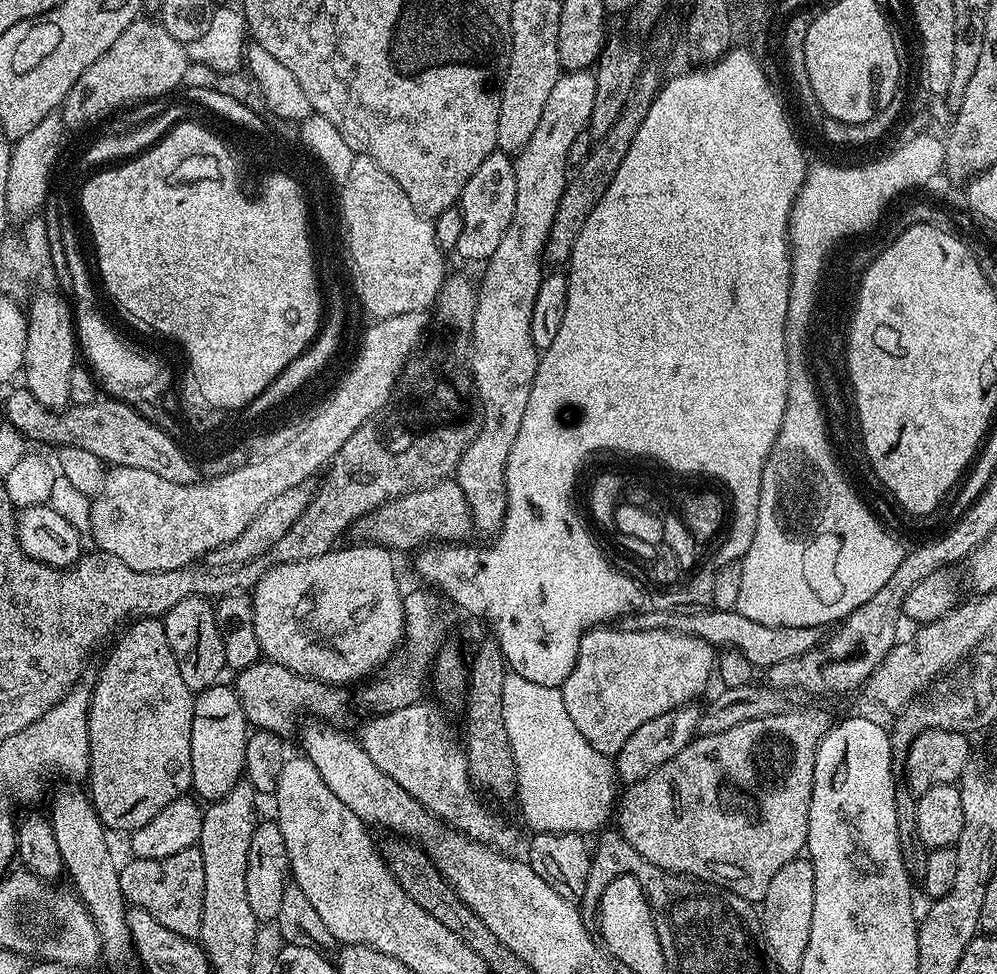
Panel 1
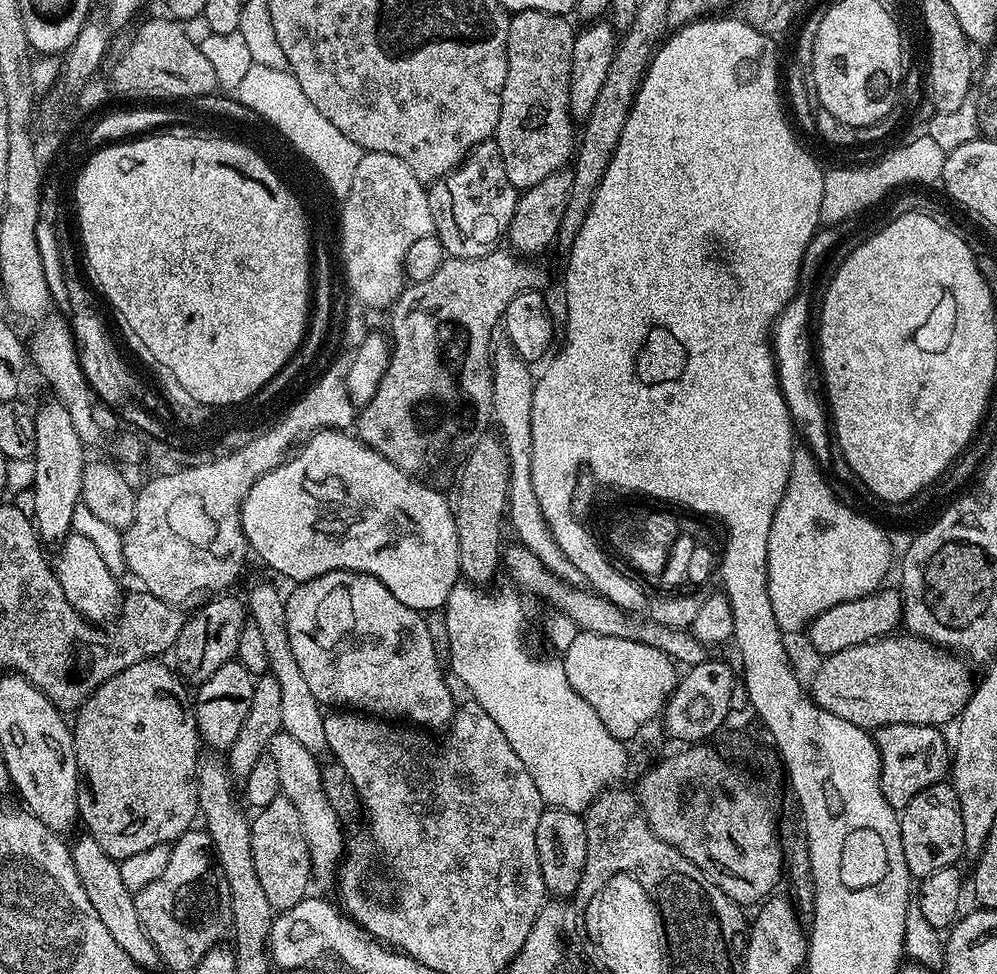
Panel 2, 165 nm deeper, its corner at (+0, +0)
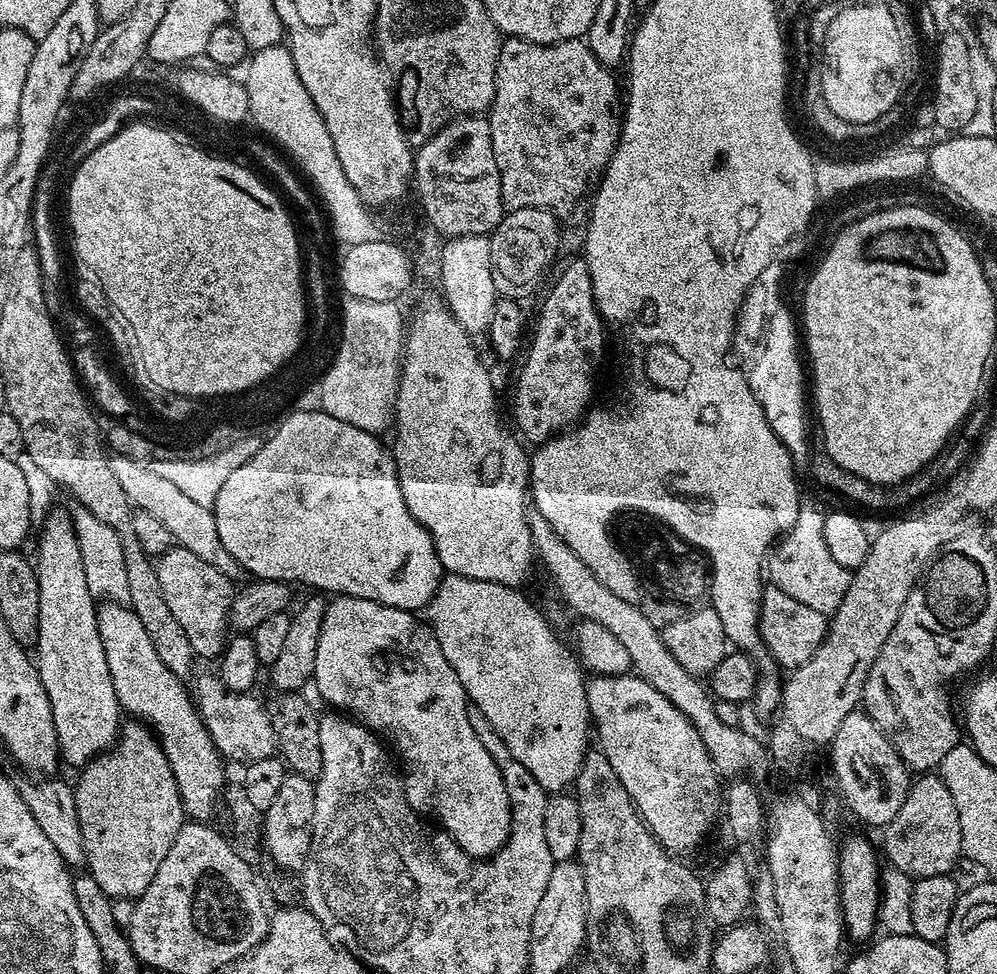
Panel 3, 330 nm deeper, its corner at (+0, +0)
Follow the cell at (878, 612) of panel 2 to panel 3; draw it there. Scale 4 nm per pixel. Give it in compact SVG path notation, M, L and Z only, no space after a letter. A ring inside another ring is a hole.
M768 586L760 593L760 637L764 649L772 657L773 665L781 664L785 670L802 666L822 646L828 633L829 617L825 613L813 610L798 602L798 598L790 598L786 590L778 590Z

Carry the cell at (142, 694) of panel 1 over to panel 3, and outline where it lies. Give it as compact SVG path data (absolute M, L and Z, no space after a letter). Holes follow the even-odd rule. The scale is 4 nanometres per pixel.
M128 722L121 727L115 744L106 752L100 753L89 764L79 769L77 780L74 780L74 791L76 793L76 805L78 806L78 826L82 826L82 846L84 847L84 864L86 865L87 875L102 886L105 894L112 897L113 900L131 900L135 901L154 882L154 874L158 874L158 866L162 866L162 858L166 858L170 846L174 846L174 838L178 838L178 830L186 822L184 814L184 803L178 794L178 782L174 782L174 770L170 770L170 762L162 750L160 741L155 732L143 722Z

